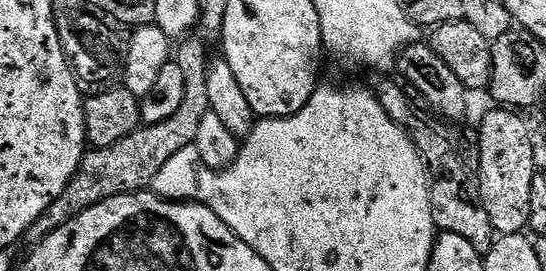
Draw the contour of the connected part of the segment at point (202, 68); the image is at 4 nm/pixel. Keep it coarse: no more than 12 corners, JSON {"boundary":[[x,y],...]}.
{"boundary":[[202,38],[177,47],[184,104],[111,146],[87,149],[76,176],[30,225],[57,226],[121,194],[194,145],[211,113],[212,55]]}

